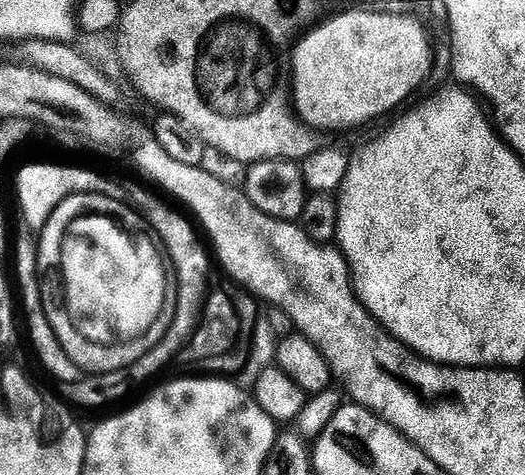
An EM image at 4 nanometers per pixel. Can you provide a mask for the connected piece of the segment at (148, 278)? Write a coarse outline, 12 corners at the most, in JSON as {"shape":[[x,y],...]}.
{"shape":[[71,216],[59,309],[105,349],[149,337],[175,273],[150,226]]}

